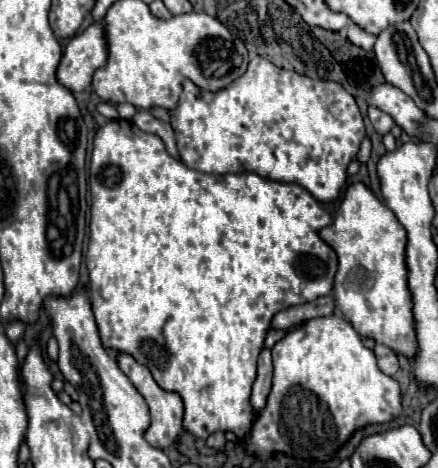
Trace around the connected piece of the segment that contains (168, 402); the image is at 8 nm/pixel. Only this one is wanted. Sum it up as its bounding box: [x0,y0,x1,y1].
[116,352,184,448]

